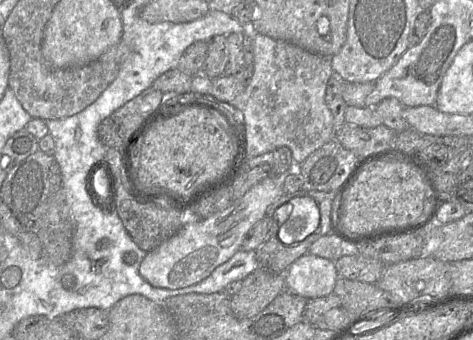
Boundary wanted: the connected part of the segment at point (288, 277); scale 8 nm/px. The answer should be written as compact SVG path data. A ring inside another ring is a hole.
M309 252L295 260L285 272L286 290L306 299L330 295L337 279L335 261Z

